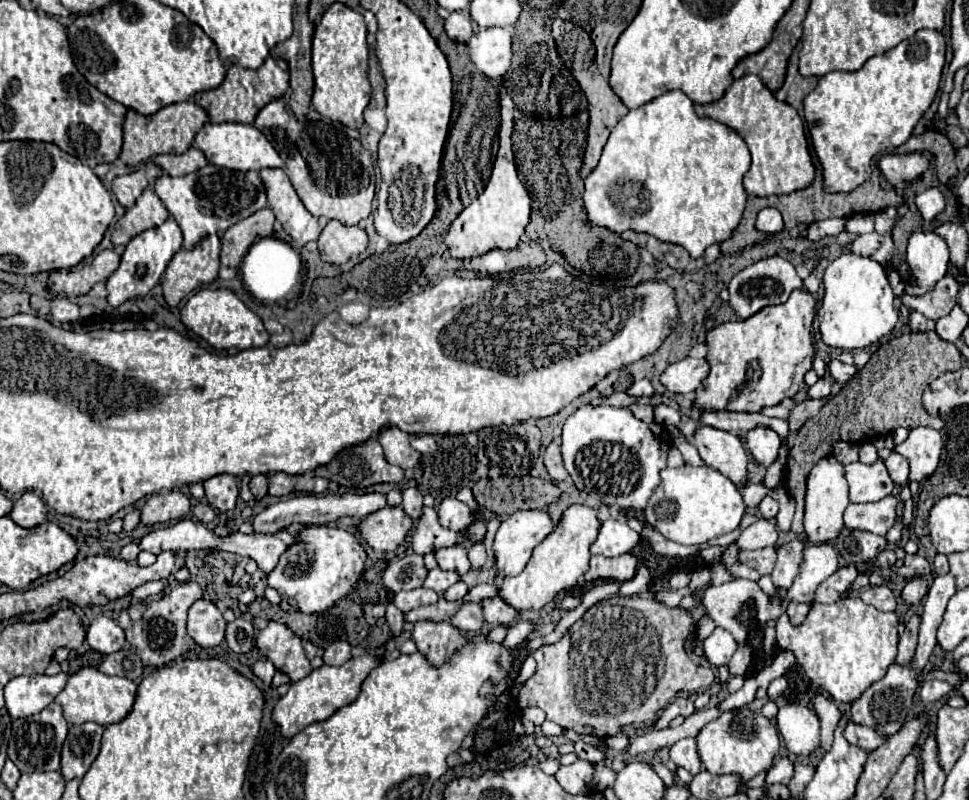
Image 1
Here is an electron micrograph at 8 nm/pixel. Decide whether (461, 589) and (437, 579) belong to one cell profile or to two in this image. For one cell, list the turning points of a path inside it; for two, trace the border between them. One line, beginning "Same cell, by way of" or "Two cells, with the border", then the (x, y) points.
Two cells, with the border (443, 596), (444, 592), (446, 592), (446, 590), (448, 590), (450, 586), (453, 586), (456, 582), (459, 582), (461, 580)

